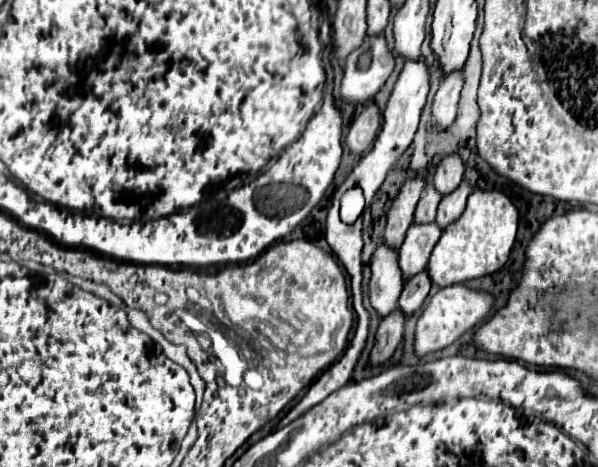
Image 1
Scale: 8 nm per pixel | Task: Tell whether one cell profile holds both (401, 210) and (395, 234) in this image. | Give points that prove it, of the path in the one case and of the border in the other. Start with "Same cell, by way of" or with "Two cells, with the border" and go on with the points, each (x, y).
Same cell, by way of (404, 223)

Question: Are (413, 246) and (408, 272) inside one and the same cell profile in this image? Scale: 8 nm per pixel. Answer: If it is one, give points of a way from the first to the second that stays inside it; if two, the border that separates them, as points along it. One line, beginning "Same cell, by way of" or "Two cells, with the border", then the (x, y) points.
Same cell, by way of (410, 271)

